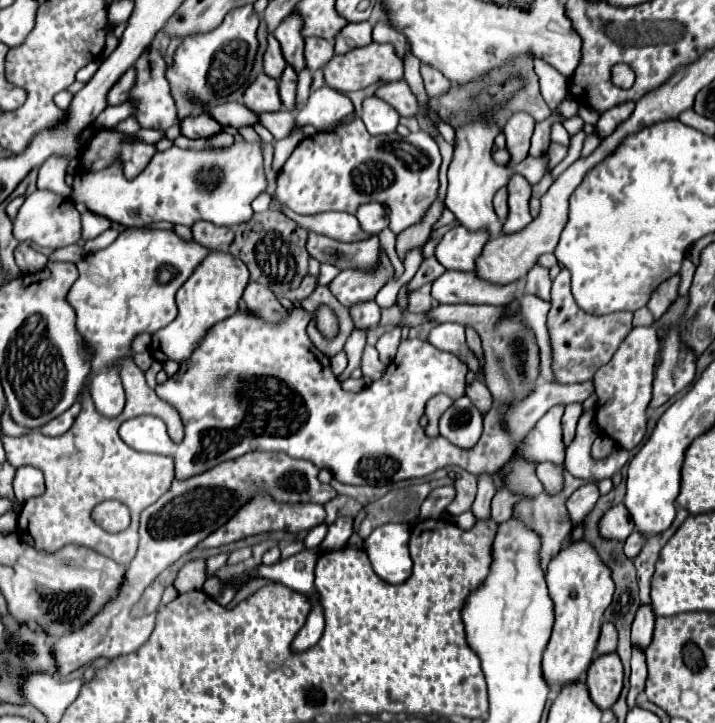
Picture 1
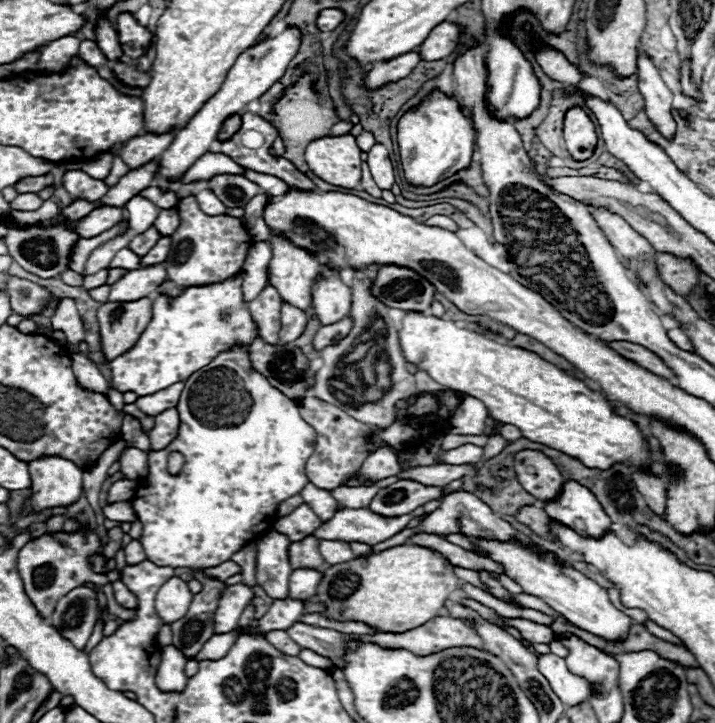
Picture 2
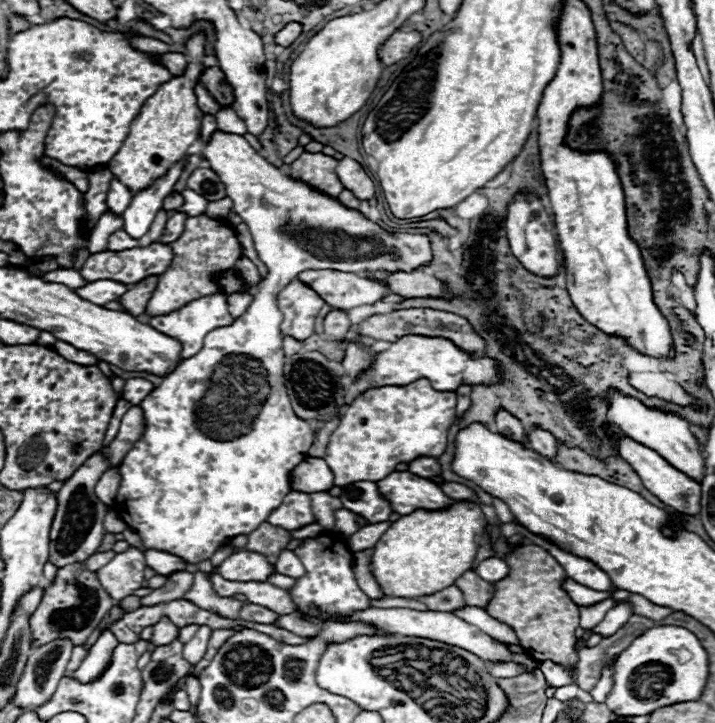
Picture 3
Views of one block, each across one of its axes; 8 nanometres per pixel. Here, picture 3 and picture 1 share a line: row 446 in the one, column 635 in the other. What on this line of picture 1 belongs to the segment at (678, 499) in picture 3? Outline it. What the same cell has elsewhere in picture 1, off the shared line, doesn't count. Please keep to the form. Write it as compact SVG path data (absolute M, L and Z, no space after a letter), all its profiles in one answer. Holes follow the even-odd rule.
M640 606L632 622L632 634L630 634L632 646L646 650L652 642L652 630L654 630L654 612L650 606Z

